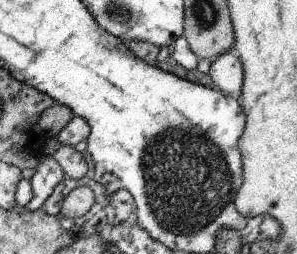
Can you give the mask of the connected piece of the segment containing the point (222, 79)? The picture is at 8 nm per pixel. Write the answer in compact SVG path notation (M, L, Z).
M231 50L215 58L208 73L219 91L227 92L227 94L237 94L242 91L244 80L242 62L235 54L232 54Z

